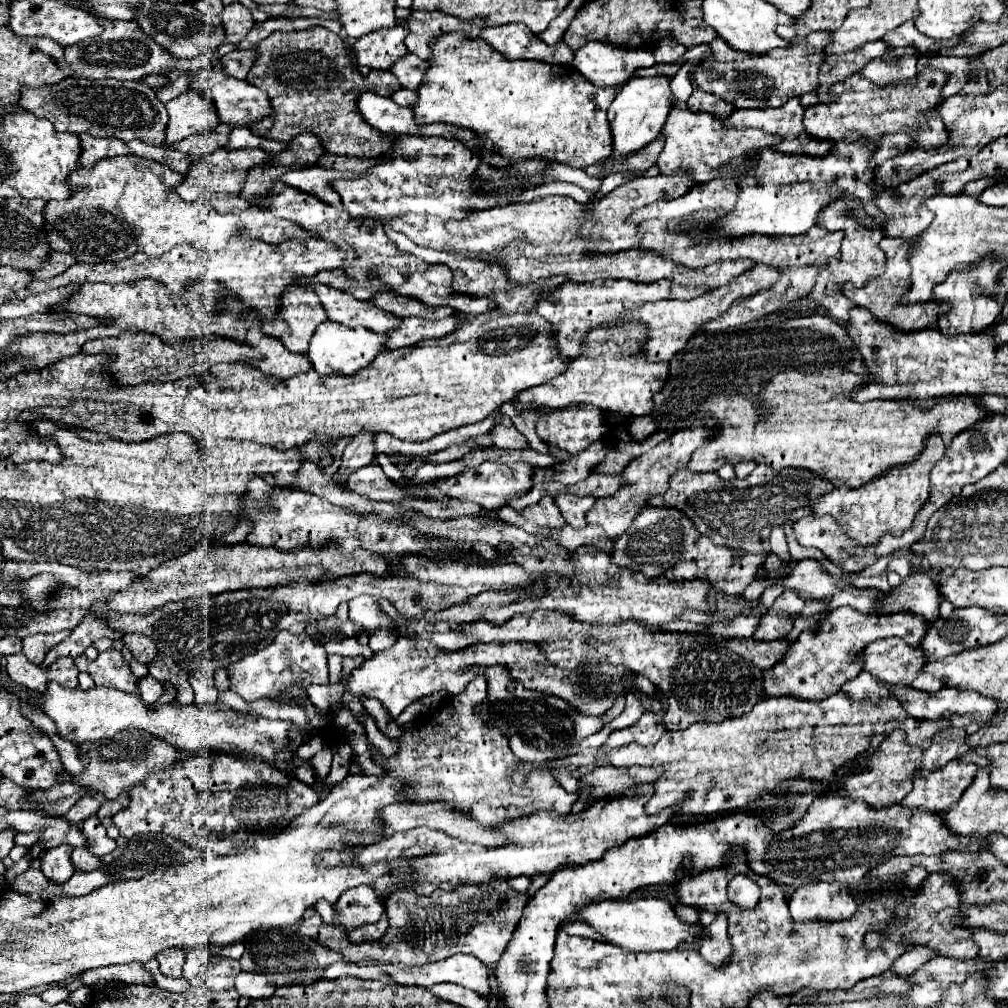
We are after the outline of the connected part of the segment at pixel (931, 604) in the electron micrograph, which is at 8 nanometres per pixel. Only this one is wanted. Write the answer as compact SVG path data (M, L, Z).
M915 554L909 566L909 576L903 578L897 588L885 594L885 602L881 602L881 614L909 610L913 614L925 616L925 620L931 624L939 618L939 604L943 598L931 576L921 570L921 554Z

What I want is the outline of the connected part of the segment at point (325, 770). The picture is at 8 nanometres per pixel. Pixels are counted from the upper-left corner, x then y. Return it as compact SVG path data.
M324 748L318 753L316 753L310 763L315 771L315 775L318 775L317 780L320 782L324 782L326 776L330 772L331 764L333 760L333 754L331 753L330 748Z

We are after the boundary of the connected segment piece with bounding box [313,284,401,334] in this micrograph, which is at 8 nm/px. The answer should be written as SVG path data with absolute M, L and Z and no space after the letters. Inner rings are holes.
M315 284L313 290L321 298L321 304L329 320L339 322L343 326L349 326L349 328L363 326L367 330L385 334L401 324L401 318L393 314L385 314L385 310L373 306L369 300L357 300L343 290L323 286L323 284Z

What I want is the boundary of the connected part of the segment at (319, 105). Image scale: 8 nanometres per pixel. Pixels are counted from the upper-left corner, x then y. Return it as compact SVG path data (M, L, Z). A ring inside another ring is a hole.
M321 26L289 34L275 32L261 40L255 48L259 56L247 74L247 80L269 94L275 114L253 124L251 132L269 140L285 142L297 134L313 132L323 140L323 148L329 154L357 158L377 158L385 154L389 146L393 146L391 138L385 138L383 132L375 130L363 120L357 100L363 92L391 96L395 90L401 90L395 74L371 70L367 78L361 76L355 66L351 68L343 40Z

